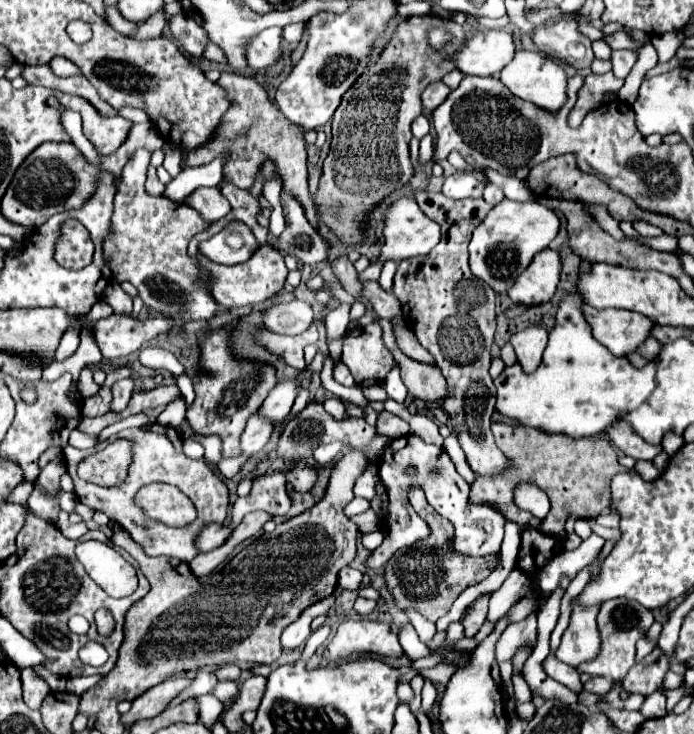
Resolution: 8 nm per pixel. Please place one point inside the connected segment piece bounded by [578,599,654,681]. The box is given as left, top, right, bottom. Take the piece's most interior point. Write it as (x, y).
(621, 623)

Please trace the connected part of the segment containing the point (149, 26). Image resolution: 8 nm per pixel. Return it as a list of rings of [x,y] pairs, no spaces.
[[[160,9],[160,13],[156,13],[156,17],[148,19],[144,25],[138,27],[138,31],[136,31],[136,39],[138,39],[138,41],[152,39],[152,37],[160,35],[160,33],[164,31],[164,27],[166,27],[166,13],[164,13],[164,9]]]

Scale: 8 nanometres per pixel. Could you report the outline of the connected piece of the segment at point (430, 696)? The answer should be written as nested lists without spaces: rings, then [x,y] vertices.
[[[424,679],[424,687],[422,687],[422,711],[426,713],[428,707],[434,703],[436,699],[436,687],[430,679]]]

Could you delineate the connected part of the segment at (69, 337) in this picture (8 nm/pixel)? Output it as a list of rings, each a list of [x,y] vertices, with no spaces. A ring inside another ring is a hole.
[[[77,315],[75,319],[77,321],[76,326],[70,327],[62,336],[61,342],[55,354],[55,359],[63,361],[74,354],[80,343],[79,325],[84,319],[84,315]]]

